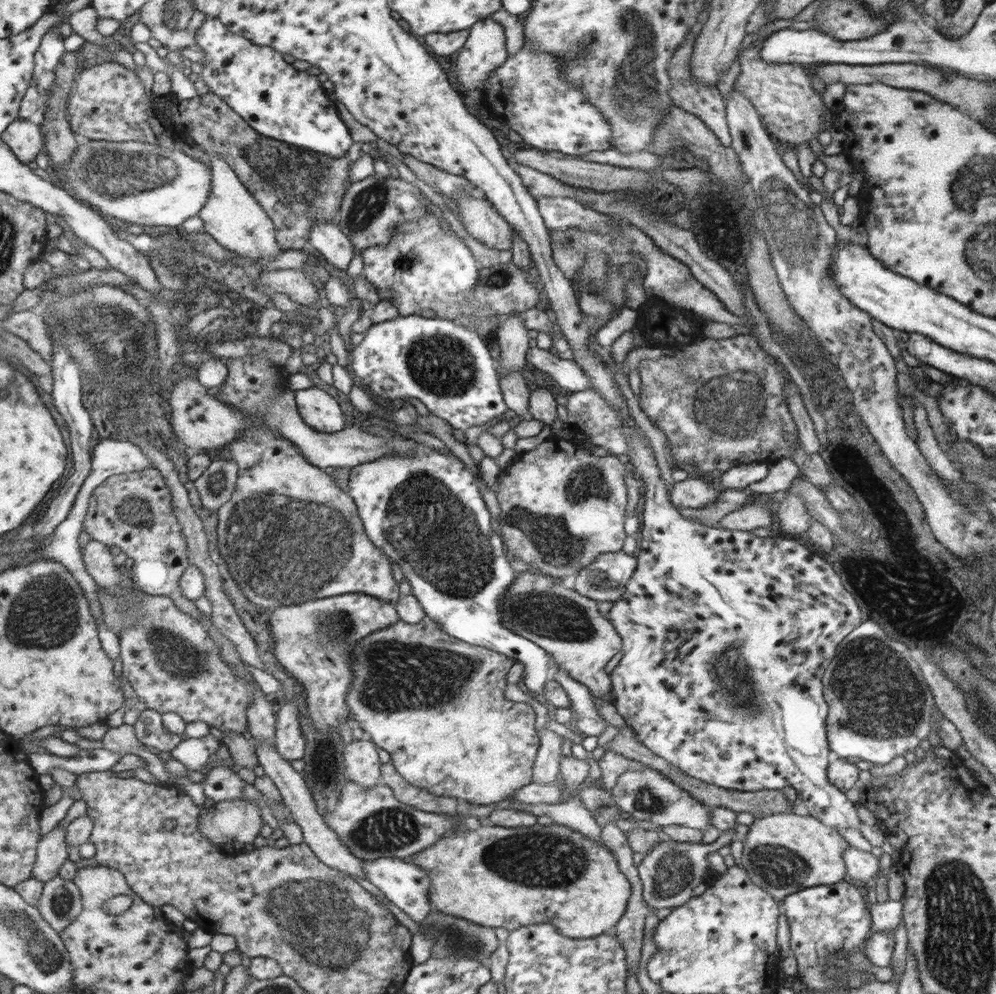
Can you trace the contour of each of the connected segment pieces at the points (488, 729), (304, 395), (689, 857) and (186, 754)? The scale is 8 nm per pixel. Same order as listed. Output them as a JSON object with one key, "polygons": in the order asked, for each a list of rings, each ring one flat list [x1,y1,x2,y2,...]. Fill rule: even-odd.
{"polygons":[[[425,614,417,624,405,624,405,622,398,620,392,625,379,630,379,632,373,632,365,638,360,638,354,646,352,670,356,680,353,680,352,688,350,688,348,694,349,710,356,721,356,726,363,731,365,737,368,737,371,743,389,753,392,765,413,787,419,787,427,791,430,797,434,799,451,797,457,798,457,800,467,800,467,802,461,802,461,804,495,805,497,802,514,798,518,789,532,783,533,760,536,760,537,734,533,730,535,716,533,716,532,708,526,703,513,702,503,698,505,674,514,662,514,658,449,636,440,624,437,624]],[[320,387,296,391,296,403,305,422,319,432,336,433,345,428,339,402]],[[735,826,721,832,715,842,707,845,675,842,673,840,665,840,665,842,655,844,636,865,636,871,642,884,642,899,651,908,673,908,673,906,681,906,683,902,687,902,687,898,683,894,679,896,679,892,683,892,687,886,695,888,705,881,703,872,707,866,707,855,729,845,734,840,734,829]],[[211,735,203,738,182,738,172,750,173,759,177,759,187,767,188,775,193,771,204,772,208,768,209,756,216,754,224,743]]]}

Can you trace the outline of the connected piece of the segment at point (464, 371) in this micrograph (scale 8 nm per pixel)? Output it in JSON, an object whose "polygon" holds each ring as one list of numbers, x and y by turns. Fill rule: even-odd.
{"polygon":[[415,314,398,316,390,320,373,323,365,331,359,344,353,347,350,371,365,384,373,396,383,400,416,398,431,415,442,418,452,428,467,430,471,426,494,421,507,409,500,390,499,376,489,347,475,330,455,325,445,318,426,318]]}

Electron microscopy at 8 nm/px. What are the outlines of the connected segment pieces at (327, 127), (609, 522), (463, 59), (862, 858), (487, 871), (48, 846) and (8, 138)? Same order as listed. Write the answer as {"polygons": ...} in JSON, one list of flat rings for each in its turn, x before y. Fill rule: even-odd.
{"polygons":[[[208,16,205,26,197,34,197,45,204,51,206,63,202,79,210,86,210,92,224,98,256,131,277,140,320,152,335,158,345,157,353,146,347,124,341,120,335,101,323,88,323,82,306,71,296,71,293,64,283,58,283,53,270,46,259,46,244,36,229,31,220,18]],[[551,436,534,449,518,454,510,465,501,469,495,492,499,505,499,534,504,539,509,562,520,558,533,572,551,577,576,576,601,553,621,551,623,544,623,510,625,510,625,466,616,455,597,457,575,442]],[[491,18,477,22,468,31,463,48,453,55,452,72,467,91,482,87,484,80,506,58,504,29]],[[848,846,843,855,844,866,853,884,867,886,873,883,878,872,878,860,870,852,861,852]],[[538,823,528,827,502,827,493,826,491,824,480,824,474,830,456,830,453,836,444,836,437,840,431,847,425,851,421,850,415,855,404,858,413,861,419,865,429,877,431,884,428,888,428,901,431,908,439,912,450,914,452,917,459,917,475,925,481,925,489,928,505,928,507,931,515,930,520,926,529,924,537,924,539,922,551,922,557,931,565,935,567,938,591,938,603,934,605,930,609,930,611,926,615,926,623,911,627,899,630,895,630,884,625,875,618,869,615,864,615,858,609,854,609,850,601,843,591,842,585,838,580,832,573,830,571,827,560,824,551,823,549,825,541,825]],[[56,826,41,837,34,877,42,883,59,875,60,868,69,858,67,846,65,846,65,836,67,836,67,830]],[[18,119,12,122,5,130,3,139,12,147,17,158,28,165,33,165,37,154,43,152,46,147,41,127,27,119]]]}

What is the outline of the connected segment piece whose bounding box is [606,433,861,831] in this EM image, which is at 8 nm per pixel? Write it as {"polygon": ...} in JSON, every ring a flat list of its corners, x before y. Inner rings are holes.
{"polygon":[[625,433,624,440,626,441,626,454,623,456,624,460,629,462,635,474,641,478,643,485,640,488,640,500,641,503,641,531,638,534,641,534,641,539,638,540,637,545,639,551,637,552,636,565,634,571,629,577,628,583,624,586,621,596,613,602,611,608,608,610,606,616,609,617,609,622,612,622,614,627,617,627,617,634,621,635,621,638,624,641,623,648,621,652,623,655,621,659,617,662,615,667,609,673,609,678,612,678,613,685,613,702,612,705,615,707,617,714,625,721,628,727,633,730,633,733,636,735,636,740,647,748,651,750,655,756,664,758,669,764,672,764,678,770,681,770,683,774,689,776,690,778,695,778,696,780,701,780,706,784,713,784,719,788,725,790,737,790,743,792,753,792,757,790,781,790,785,786,795,789,798,796,798,800,803,803,803,810,807,810,807,814,811,815,813,818,819,819,825,826,830,826,831,828,842,830,843,828,856,828,860,825,860,820,857,817,857,812,855,811,854,803,851,803,847,800,844,794,844,790,839,790,837,787,833,787,830,780,827,780,828,769,827,769,827,742,825,742,825,714,827,714,827,704,821,698,821,677,823,676,823,671,827,668,829,661,833,658,835,654,836,646,847,637,849,633,855,629,857,624,861,623,861,618,859,618,859,608,855,604,855,600,851,598,851,594,841,586,837,574,832,569,830,564,827,564,825,560,819,558,819,556,813,556,805,546,797,544,793,539,782,539,781,537,757,537,749,531,743,530,727,530,721,529,717,526,707,526,702,525,701,523,696,523,695,521,689,521,684,516,679,514,679,509,672,506,672,503,668,499,667,494,665,493,665,484,663,480,659,477,659,469,657,469,657,463,655,462,655,457,653,457,653,451,650,449,646,440,639,436,637,433]]}

